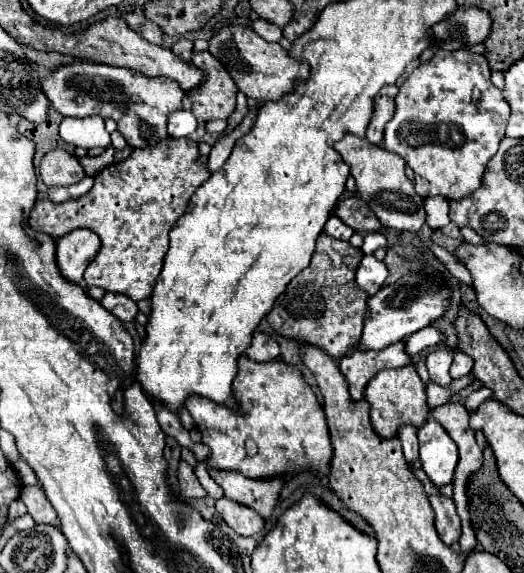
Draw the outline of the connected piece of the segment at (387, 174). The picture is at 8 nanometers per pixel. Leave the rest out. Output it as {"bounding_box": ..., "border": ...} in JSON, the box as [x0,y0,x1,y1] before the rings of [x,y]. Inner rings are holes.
{"bounding_box":[334,134,426,232],"border":[[[346,134],[342,140],[338,140],[334,148],[350,166],[350,174],[356,180],[358,196],[366,200],[366,204],[378,216],[382,226],[400,232],[418,232],[422,228],[422,224],[426,222],[424,198],[416,194],[414,184],[406,178],[404,174],[406,162],[402,156],[396,156],[394,152],[388,152],[380,144],[372,144],[366,138],[358,138],[352,134]]]}

